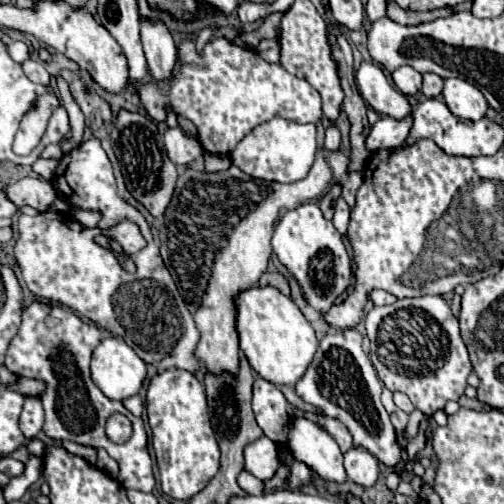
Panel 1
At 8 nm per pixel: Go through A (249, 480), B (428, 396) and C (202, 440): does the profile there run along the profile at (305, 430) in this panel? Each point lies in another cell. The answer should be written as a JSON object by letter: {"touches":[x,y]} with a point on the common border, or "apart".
{"A":"apart","B":"apart","C":"apart"}

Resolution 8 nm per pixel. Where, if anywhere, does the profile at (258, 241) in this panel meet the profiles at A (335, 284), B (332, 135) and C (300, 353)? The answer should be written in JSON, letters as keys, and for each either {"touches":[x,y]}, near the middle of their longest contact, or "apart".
{"A":{"touches":[273,233]},"B":{"touches":[329,151]},"C":{"touches":[235,317]}}

